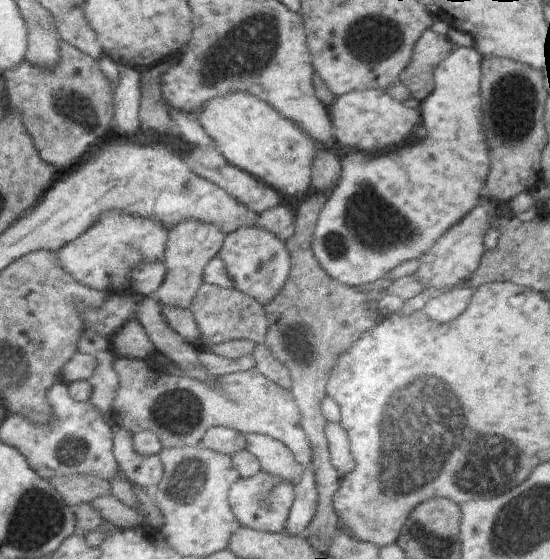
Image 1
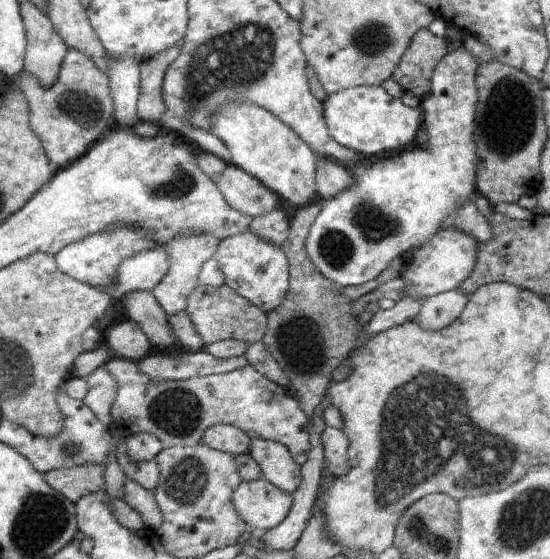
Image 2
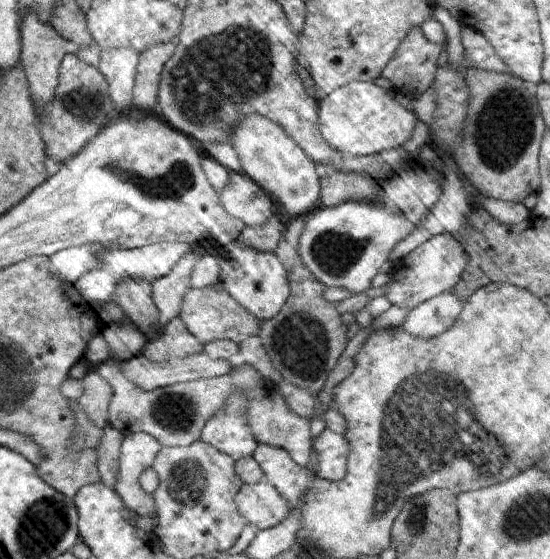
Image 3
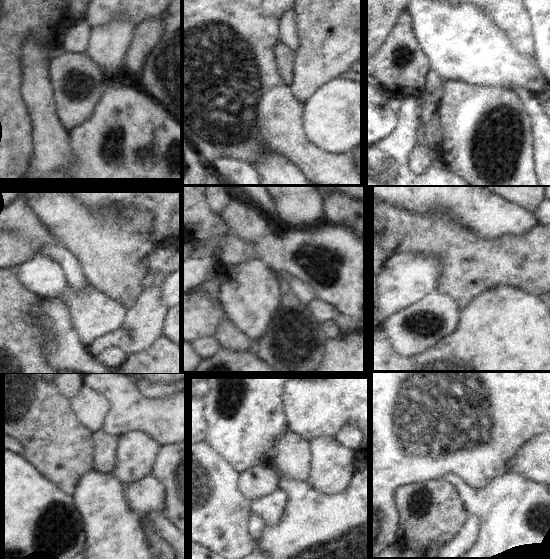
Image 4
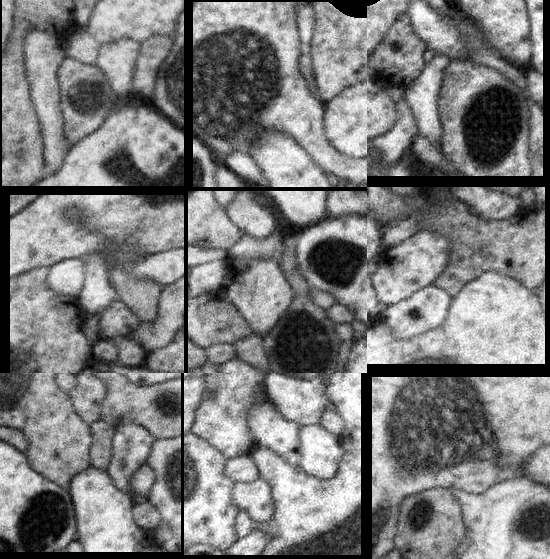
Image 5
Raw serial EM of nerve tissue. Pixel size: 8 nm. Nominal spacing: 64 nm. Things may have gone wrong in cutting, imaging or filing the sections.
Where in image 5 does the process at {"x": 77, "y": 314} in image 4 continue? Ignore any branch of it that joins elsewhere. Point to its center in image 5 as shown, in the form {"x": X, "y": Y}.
{"x": 118, "y": 321}

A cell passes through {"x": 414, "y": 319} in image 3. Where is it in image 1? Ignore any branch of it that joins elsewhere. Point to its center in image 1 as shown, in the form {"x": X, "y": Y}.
{"x": 443, "y": 309}

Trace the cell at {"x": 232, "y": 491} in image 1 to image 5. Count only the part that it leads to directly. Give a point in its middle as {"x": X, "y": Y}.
{"x": 255, "y": 497}

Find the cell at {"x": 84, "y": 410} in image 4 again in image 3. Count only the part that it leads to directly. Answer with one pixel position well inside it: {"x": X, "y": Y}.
{"x": 96, "y": 401}

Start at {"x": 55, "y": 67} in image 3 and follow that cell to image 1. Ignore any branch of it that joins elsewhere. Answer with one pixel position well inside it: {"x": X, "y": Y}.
{"x": 44, "y": 41}

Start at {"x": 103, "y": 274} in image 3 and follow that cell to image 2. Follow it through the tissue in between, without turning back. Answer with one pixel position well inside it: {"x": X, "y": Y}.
{"x": 142, "y": 273}

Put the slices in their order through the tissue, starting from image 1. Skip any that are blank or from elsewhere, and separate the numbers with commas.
1, 2, 3, 5, 4

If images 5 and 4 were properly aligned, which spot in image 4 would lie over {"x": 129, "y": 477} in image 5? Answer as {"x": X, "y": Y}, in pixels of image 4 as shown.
{"x": 137, "y": 485}

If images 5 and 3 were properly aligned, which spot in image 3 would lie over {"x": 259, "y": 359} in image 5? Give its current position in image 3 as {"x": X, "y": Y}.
{"x": 255, "y": 354}

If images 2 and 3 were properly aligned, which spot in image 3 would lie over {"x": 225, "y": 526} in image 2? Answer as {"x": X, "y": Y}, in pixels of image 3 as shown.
{"x": 225, "y": 526}

